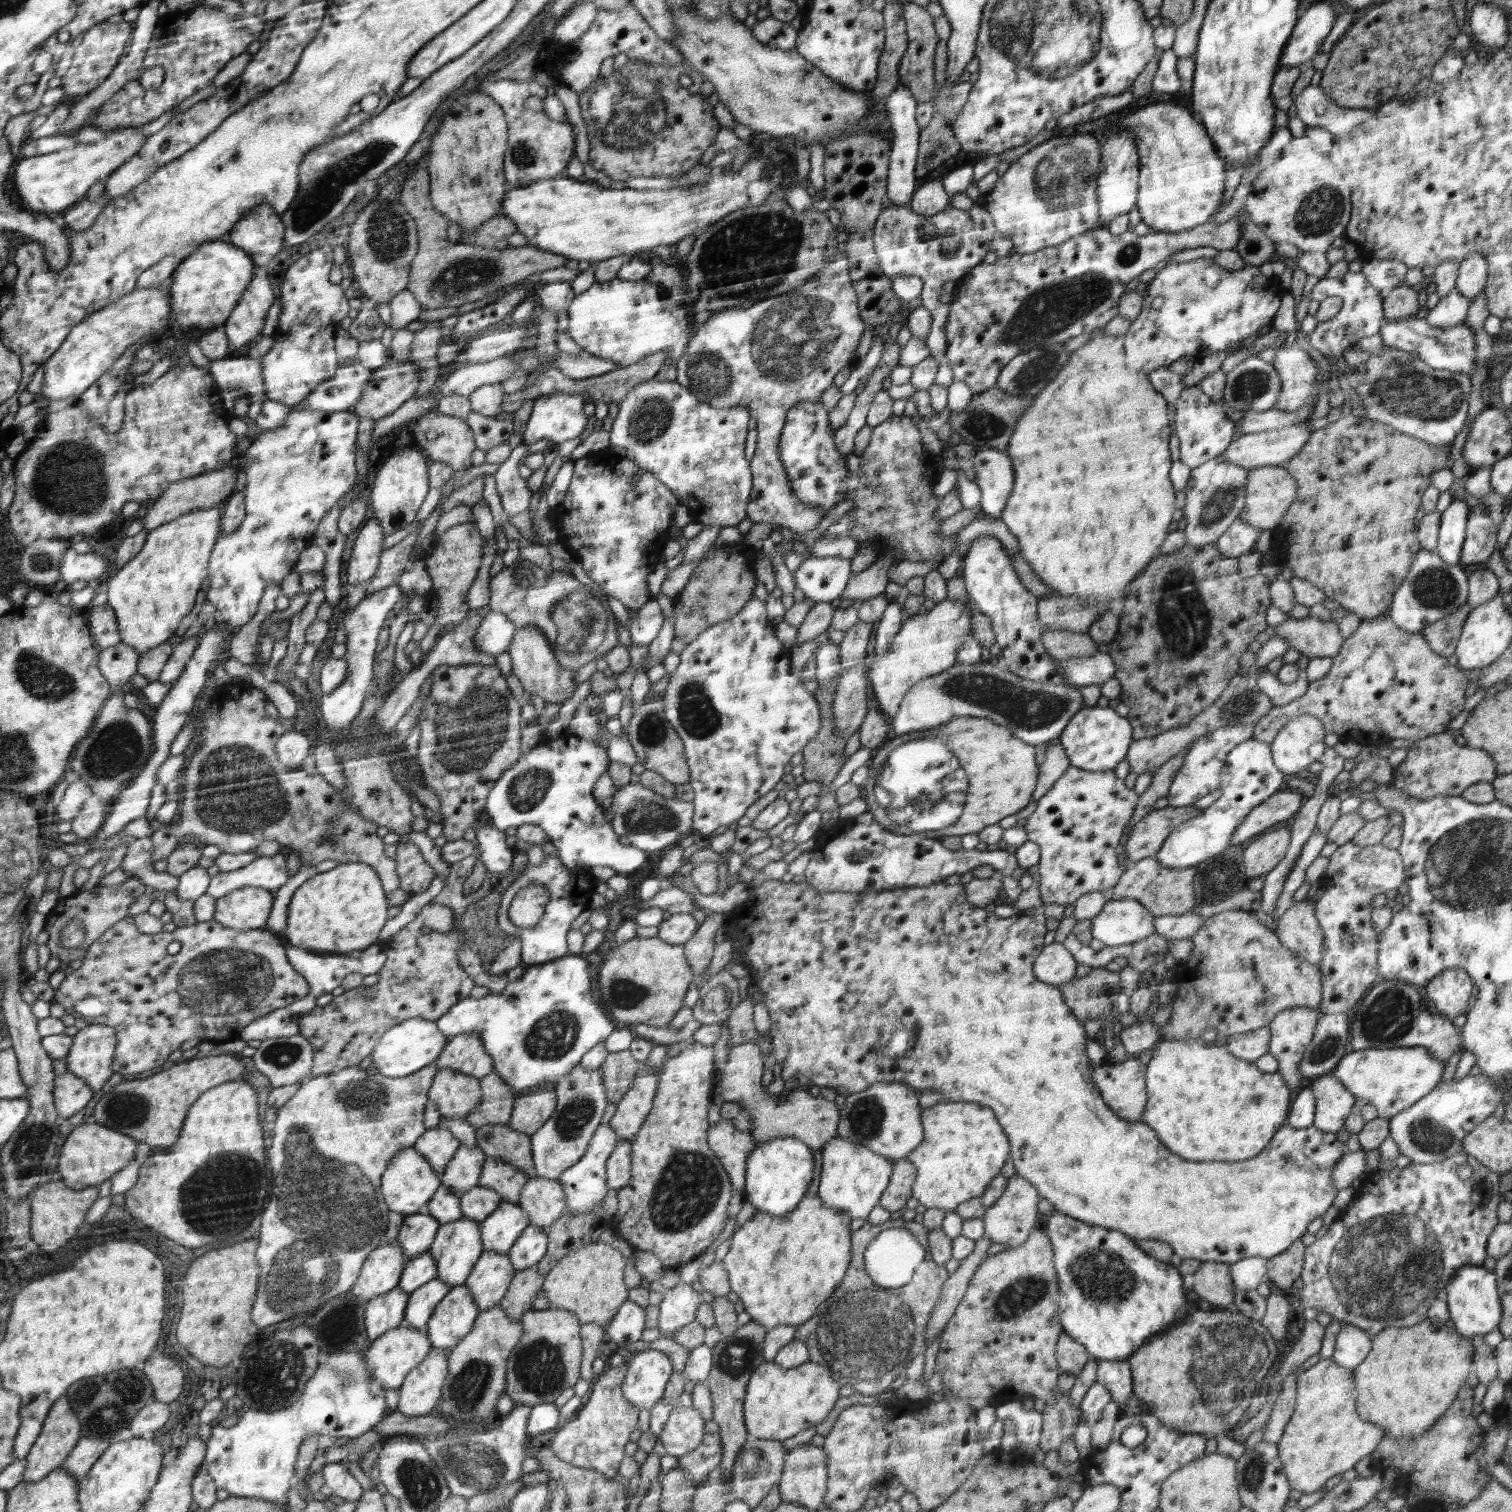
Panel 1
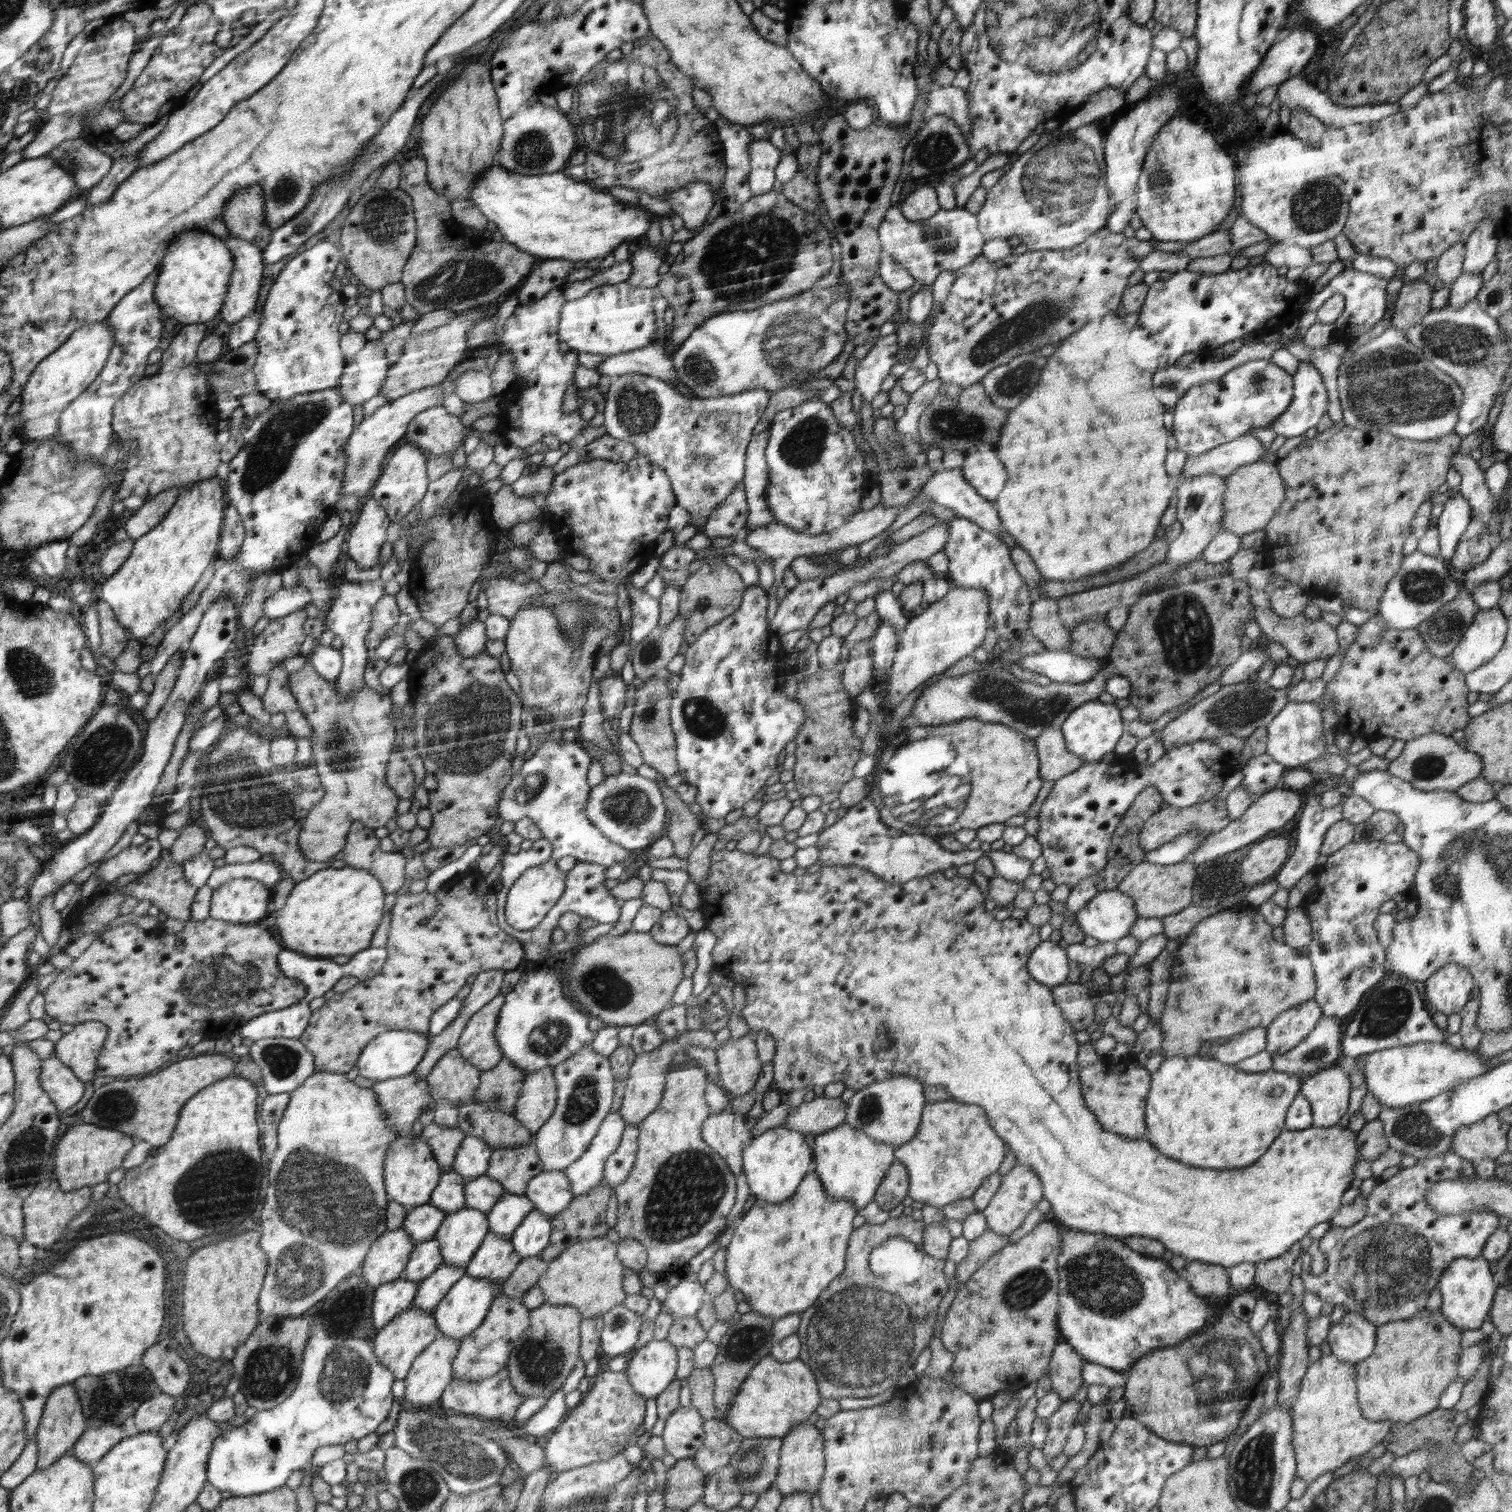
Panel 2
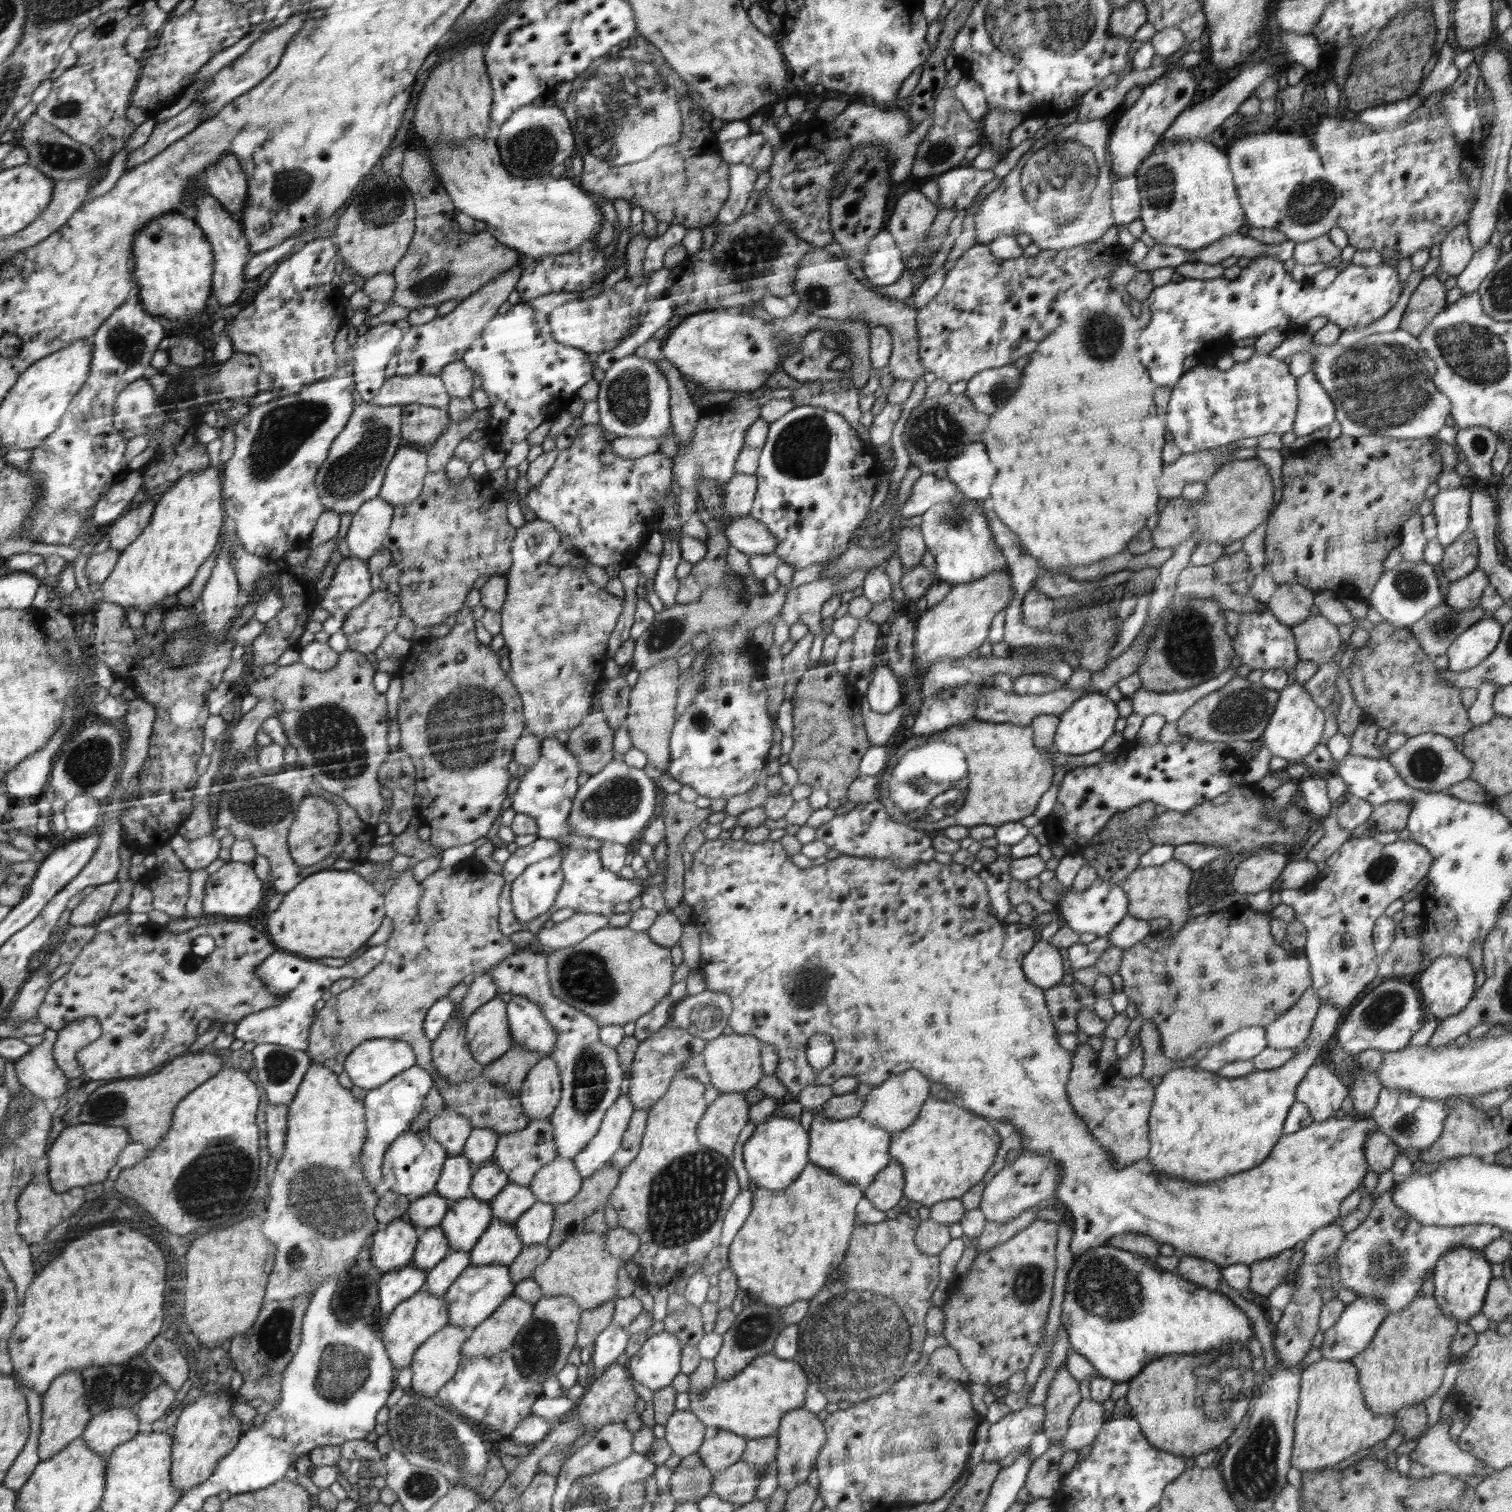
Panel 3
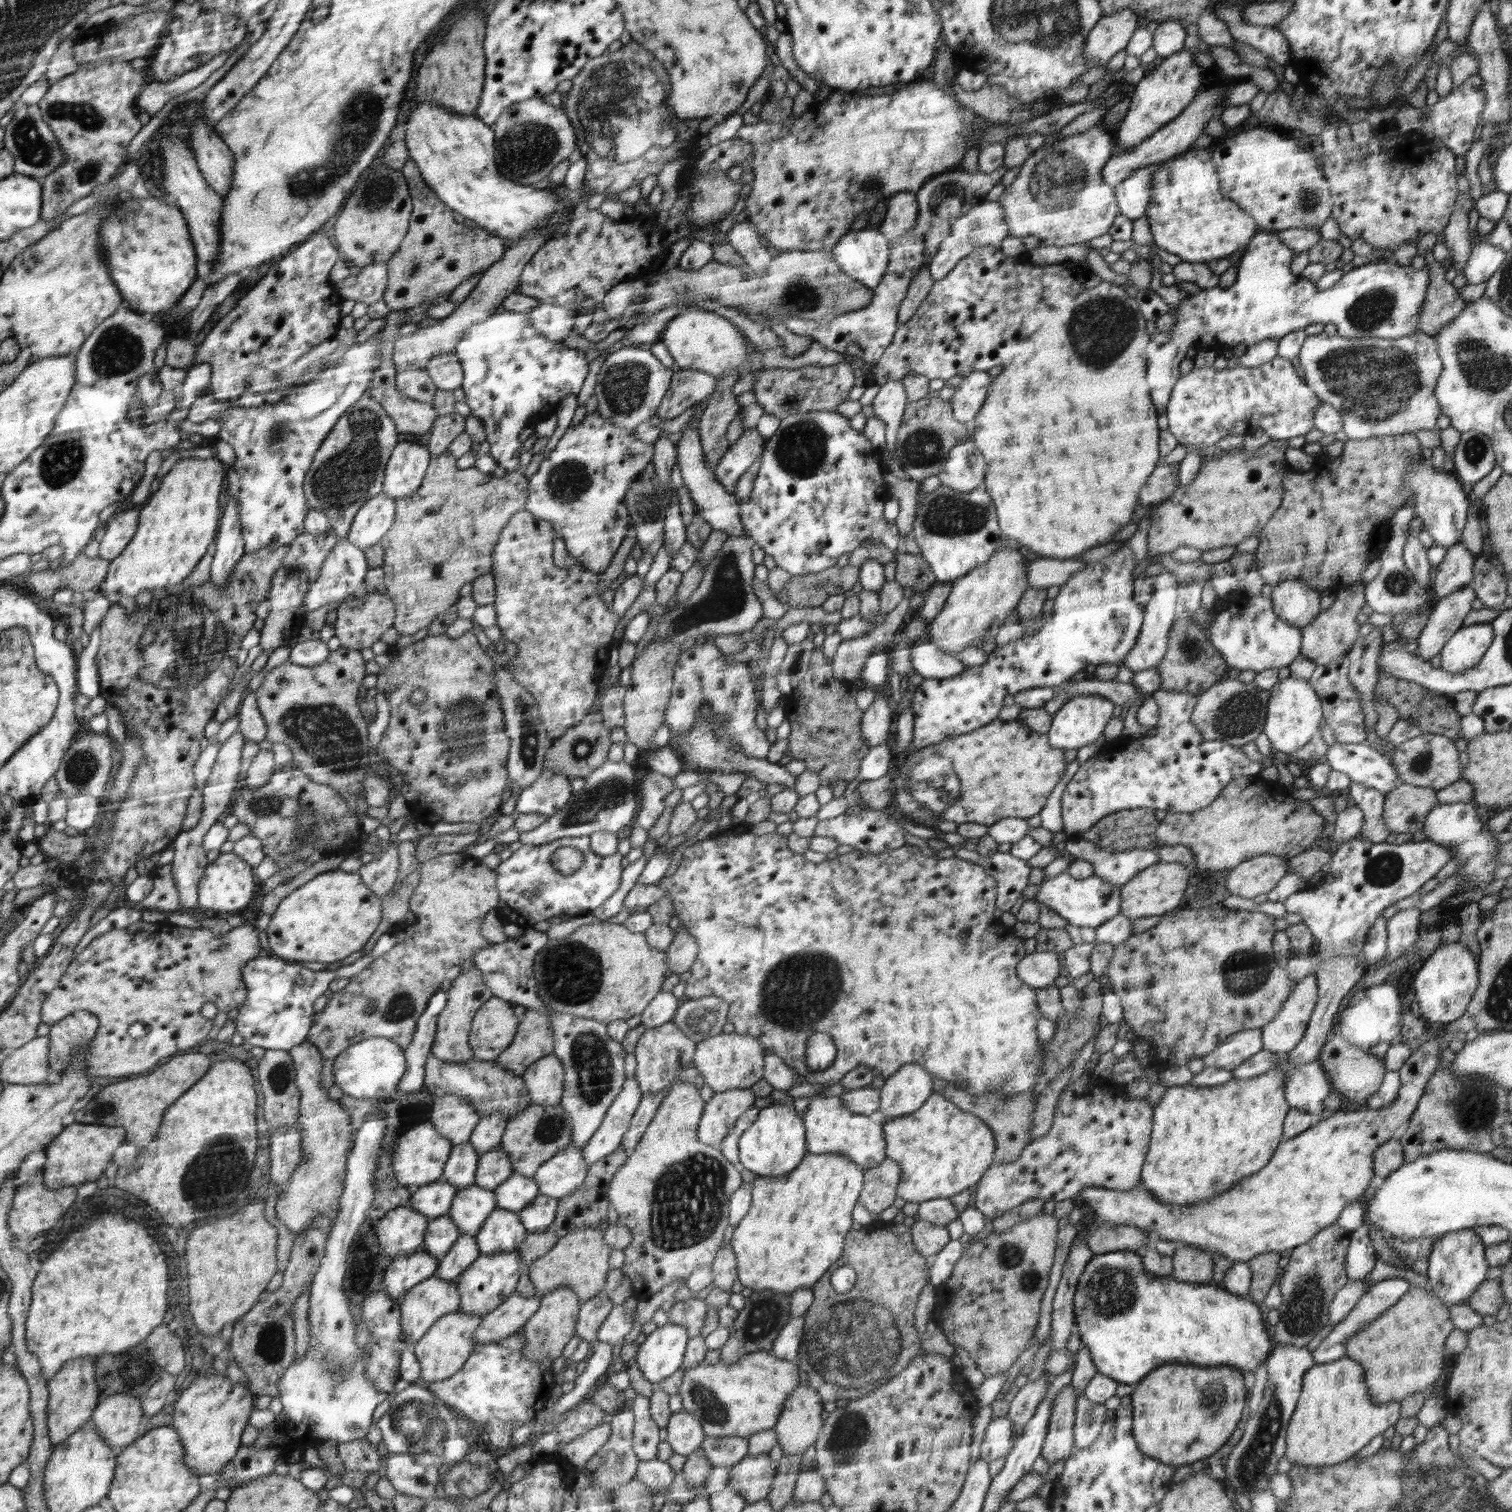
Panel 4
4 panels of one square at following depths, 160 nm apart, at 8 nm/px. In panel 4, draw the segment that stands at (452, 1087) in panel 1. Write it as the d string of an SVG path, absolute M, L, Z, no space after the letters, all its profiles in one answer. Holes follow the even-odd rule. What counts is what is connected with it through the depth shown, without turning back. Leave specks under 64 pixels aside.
M472 965L464 966L464 970L455 973L448 990L448 1002L445 1010L439 1014L439 1030L435 1037L431 1055L442 1062L464 1064L475 1057L471 1049L471 1026L474 1023L475 1014L495 996L483 978L481 970Z

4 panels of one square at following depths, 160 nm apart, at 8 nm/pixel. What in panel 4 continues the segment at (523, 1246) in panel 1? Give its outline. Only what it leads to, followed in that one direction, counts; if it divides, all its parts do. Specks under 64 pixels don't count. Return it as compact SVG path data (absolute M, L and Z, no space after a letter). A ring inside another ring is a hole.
M538 1195L532 1202L517 1213L528 1232L543 1231L554 1225L559 1200L548 1195Z

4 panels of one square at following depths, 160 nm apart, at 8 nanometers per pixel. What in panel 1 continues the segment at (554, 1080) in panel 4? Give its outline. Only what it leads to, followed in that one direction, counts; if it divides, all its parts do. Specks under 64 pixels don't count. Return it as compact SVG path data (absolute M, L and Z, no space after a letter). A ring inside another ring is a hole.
M540 1082L521 1097L515 1097L513 1113L507 1125L528 1136L542 1129L558 1108L558 1091L555 1085L556 1082Z

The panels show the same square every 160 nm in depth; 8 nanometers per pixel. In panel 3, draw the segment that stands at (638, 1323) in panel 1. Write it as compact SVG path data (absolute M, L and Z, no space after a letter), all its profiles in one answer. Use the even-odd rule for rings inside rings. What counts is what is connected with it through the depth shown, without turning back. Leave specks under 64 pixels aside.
M615 1322L606 1326L591 1347L591 1377L599 1375L607 1366L616 1363L616 1358L625 1352L629 1338L626 1326L620 1326Z

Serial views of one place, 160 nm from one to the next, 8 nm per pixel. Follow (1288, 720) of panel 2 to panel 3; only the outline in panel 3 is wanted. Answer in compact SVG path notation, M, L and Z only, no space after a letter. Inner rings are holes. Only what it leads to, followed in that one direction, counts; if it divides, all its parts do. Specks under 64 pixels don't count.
M1290 683L1279 690L1279 699L1262 738L1273 756L1285 758L1290 762L1300 762L1308 756L1320 742L1324 732L1324 713L1300 683Z

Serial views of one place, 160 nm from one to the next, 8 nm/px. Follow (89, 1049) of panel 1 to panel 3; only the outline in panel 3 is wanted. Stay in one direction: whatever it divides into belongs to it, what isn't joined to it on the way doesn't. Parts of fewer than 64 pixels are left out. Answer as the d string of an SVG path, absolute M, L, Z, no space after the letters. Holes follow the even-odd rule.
M96 1017L76 1020L59 1032L59 1039L55 1044L55 1058L68 1078L76 1082L86 1078L79 1055L102 1036L103 1023Z

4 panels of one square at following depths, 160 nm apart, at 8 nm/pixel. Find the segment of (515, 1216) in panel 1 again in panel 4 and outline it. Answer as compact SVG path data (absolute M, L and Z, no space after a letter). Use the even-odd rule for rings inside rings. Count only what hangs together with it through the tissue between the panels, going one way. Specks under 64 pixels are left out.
M513 1172L512 1178L500 1190L494 1190L497 1206L500 1209L518 1212L528 1206L539 1195L539 1186L533 1177Z

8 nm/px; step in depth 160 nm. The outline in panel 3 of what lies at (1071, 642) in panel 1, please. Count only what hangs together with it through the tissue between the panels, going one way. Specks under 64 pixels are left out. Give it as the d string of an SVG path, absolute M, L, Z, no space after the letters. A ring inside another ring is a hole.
M1030 590L1022 600L1023 621L1032 628L1046 631L1048 623L1054 617L1055 601L1036 590Z

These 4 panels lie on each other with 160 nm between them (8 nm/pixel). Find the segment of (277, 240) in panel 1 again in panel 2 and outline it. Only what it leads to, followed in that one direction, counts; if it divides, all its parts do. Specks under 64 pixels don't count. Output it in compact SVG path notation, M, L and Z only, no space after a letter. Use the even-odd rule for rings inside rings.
M250 186L244 192L238 190L223 206L222 220L230 235L246 239L265 249L274 236L274 230L263 226L264 192L258 186Z

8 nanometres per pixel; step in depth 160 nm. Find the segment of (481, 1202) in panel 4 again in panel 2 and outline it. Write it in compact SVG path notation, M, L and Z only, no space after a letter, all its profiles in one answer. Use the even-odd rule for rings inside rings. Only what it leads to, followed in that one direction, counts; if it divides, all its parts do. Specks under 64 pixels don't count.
M464 1206L456 1212L448 1213L435 1234L443 1262L465 1268L489 1232L489 1220L484 1211Z

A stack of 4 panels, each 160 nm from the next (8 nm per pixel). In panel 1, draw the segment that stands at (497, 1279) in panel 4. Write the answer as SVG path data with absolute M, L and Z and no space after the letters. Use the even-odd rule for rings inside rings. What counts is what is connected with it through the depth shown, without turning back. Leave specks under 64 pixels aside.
M465 1284L450 1288L426 1324L432 1349L452 1350L474 1328L479 1313L476 1298Z

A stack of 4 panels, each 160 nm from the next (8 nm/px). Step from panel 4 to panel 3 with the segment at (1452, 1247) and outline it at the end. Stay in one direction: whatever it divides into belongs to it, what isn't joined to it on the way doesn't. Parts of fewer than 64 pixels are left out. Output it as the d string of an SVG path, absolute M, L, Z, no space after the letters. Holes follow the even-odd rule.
M1455 1246L1440 1257L1434 1268L1434 1275L1431 1278L1435 1288L1434 1300L1445 1314L1454 1316L1458 1322L1467 1322L1467 1318L1481 1312L1492 1278L1491 1264L1480 1250L1467 1246Z

